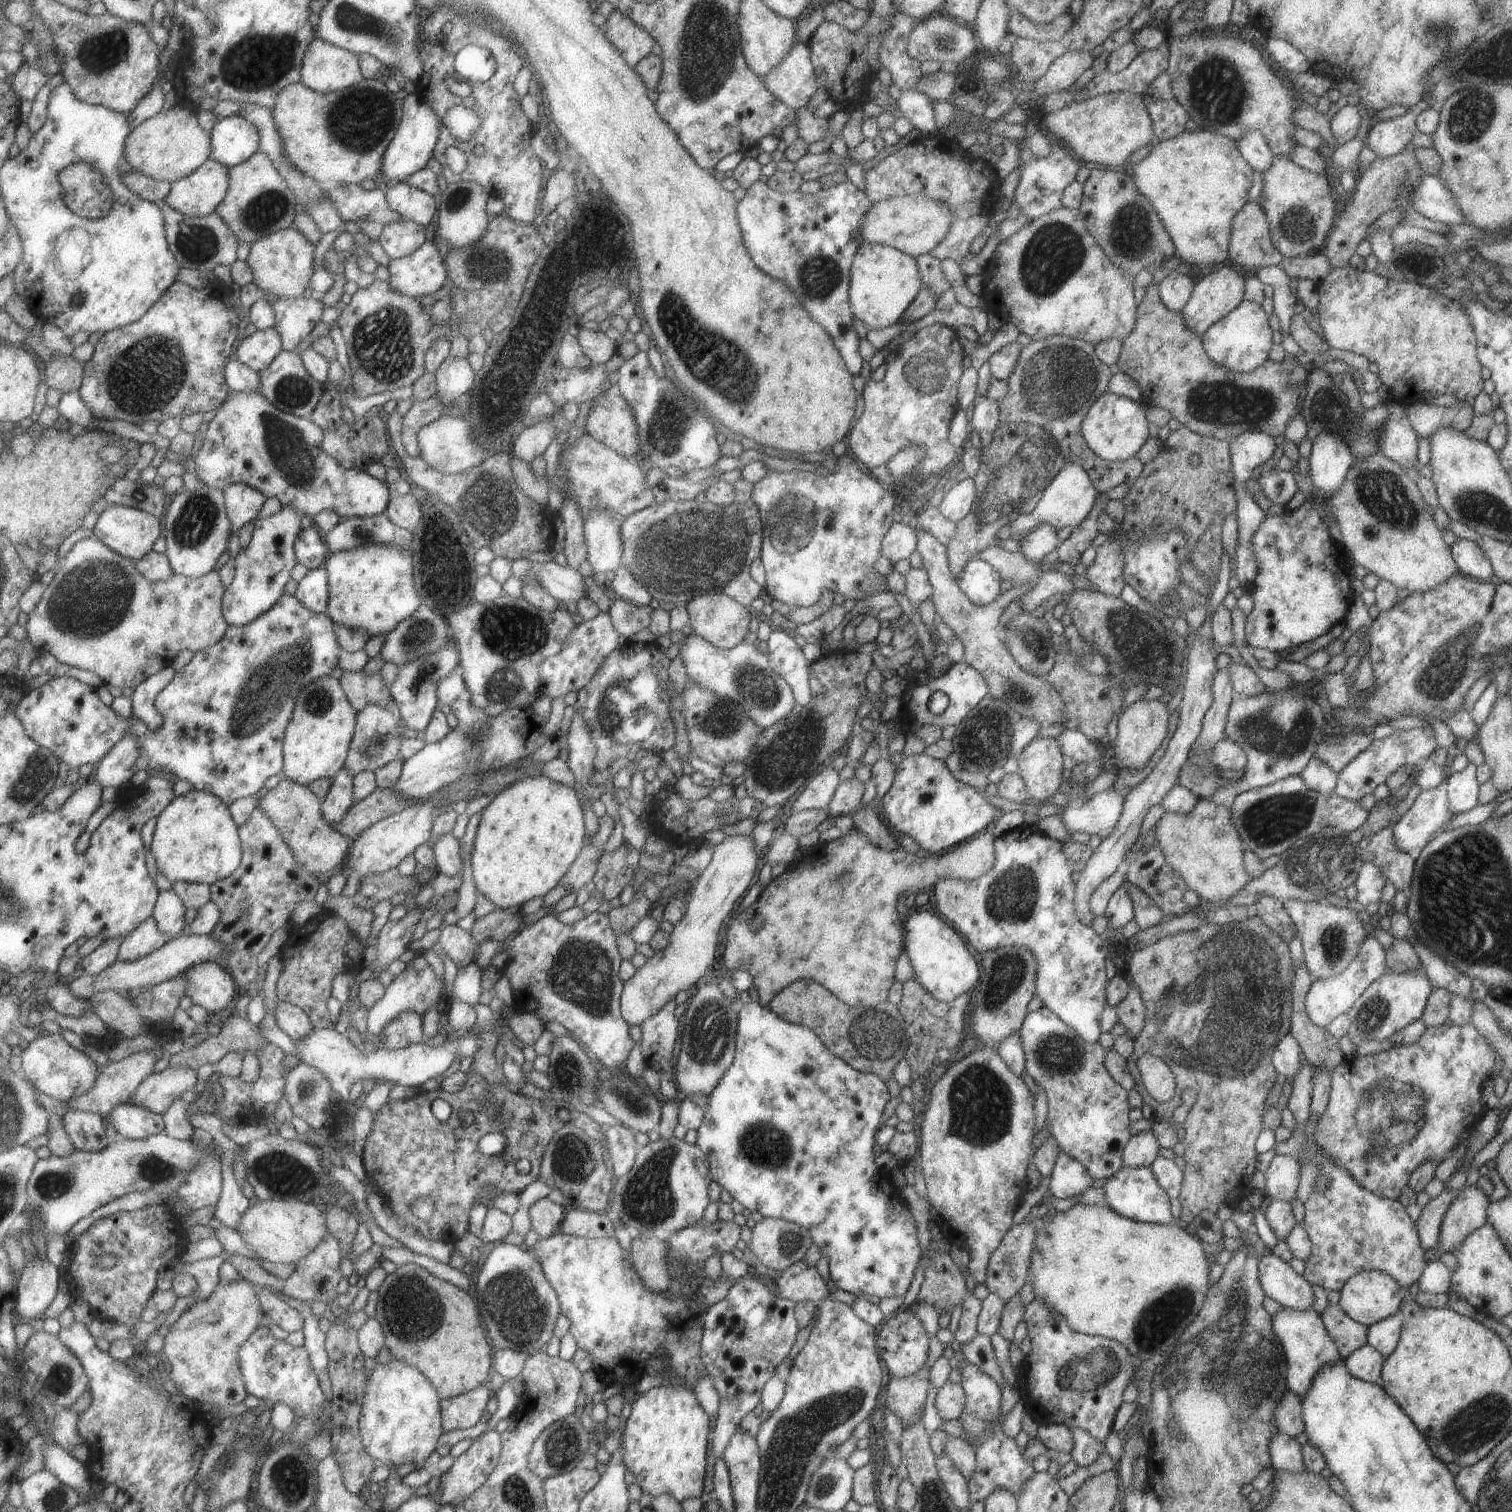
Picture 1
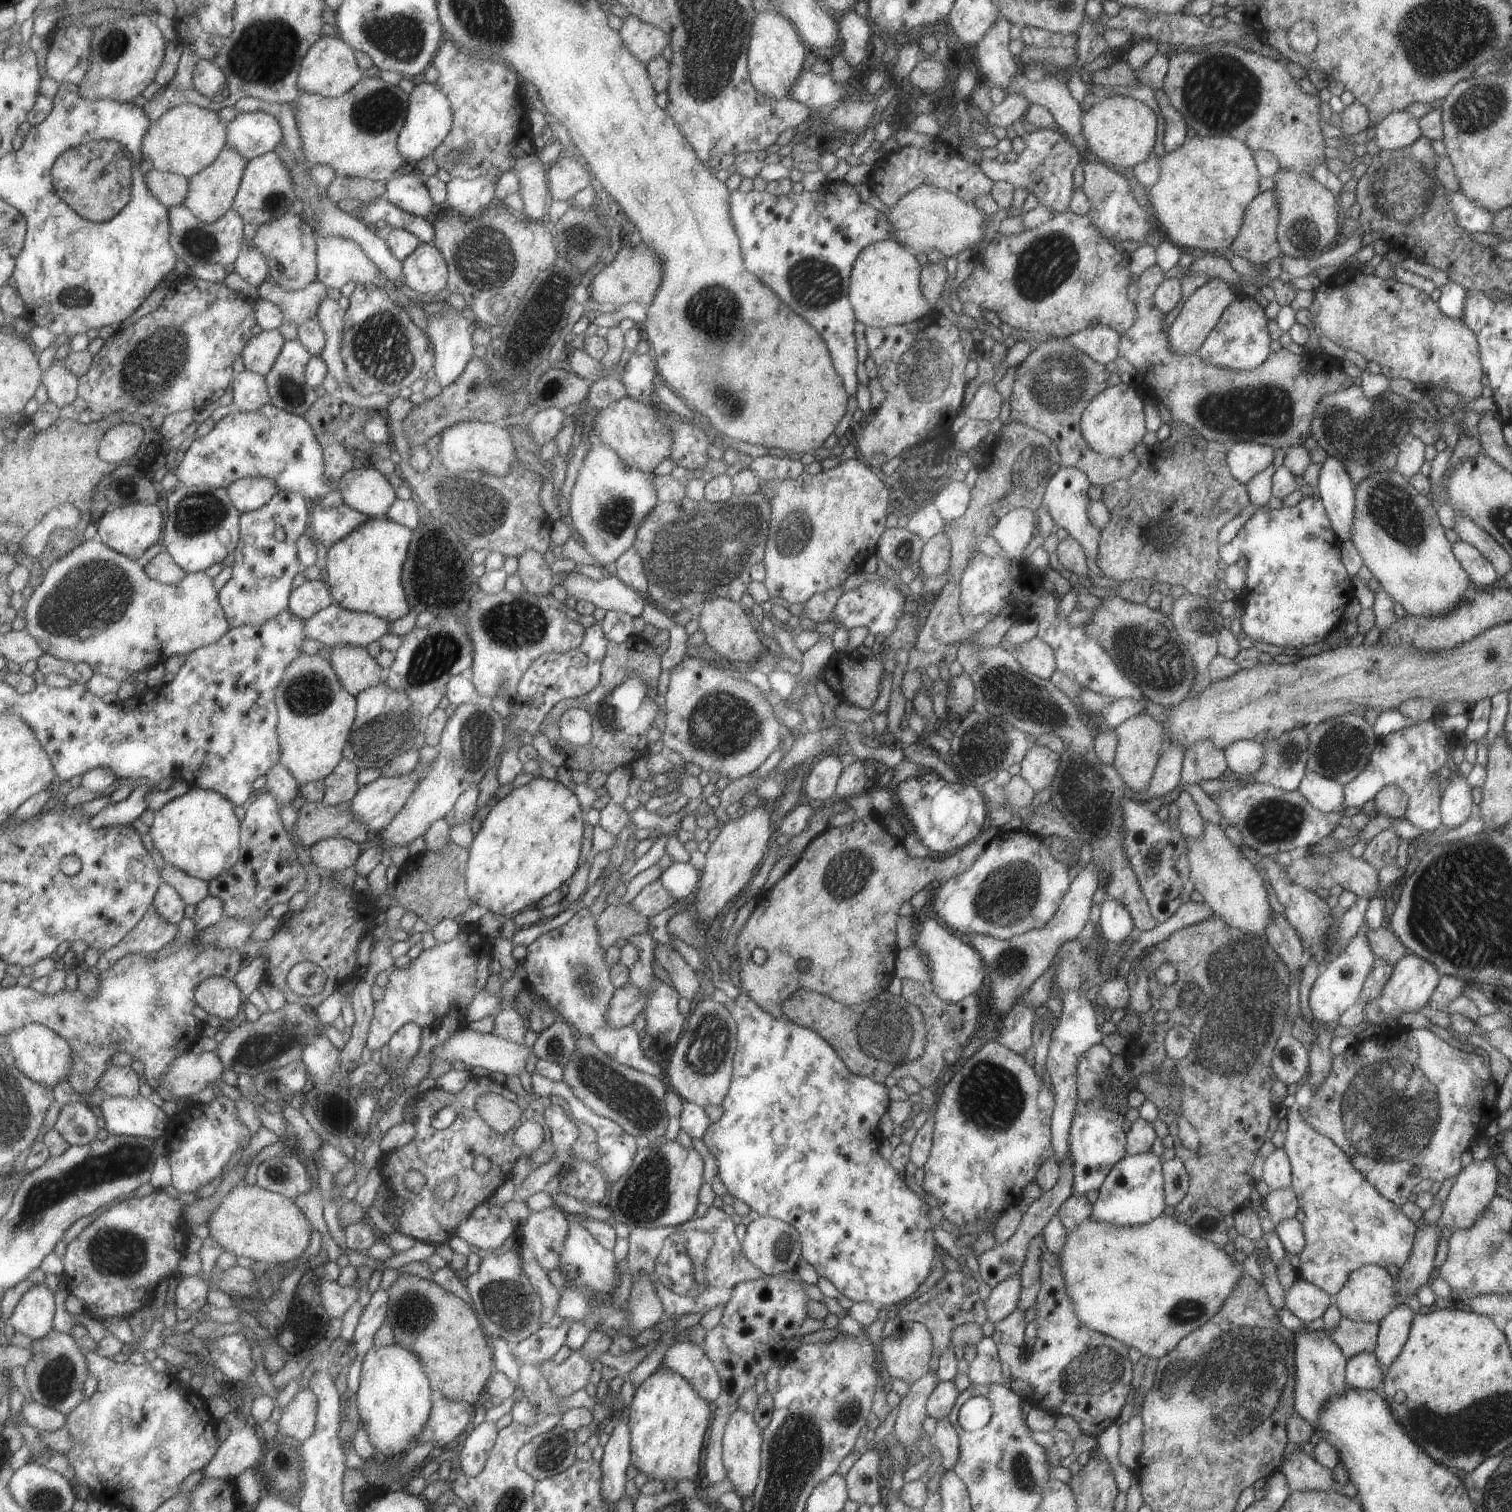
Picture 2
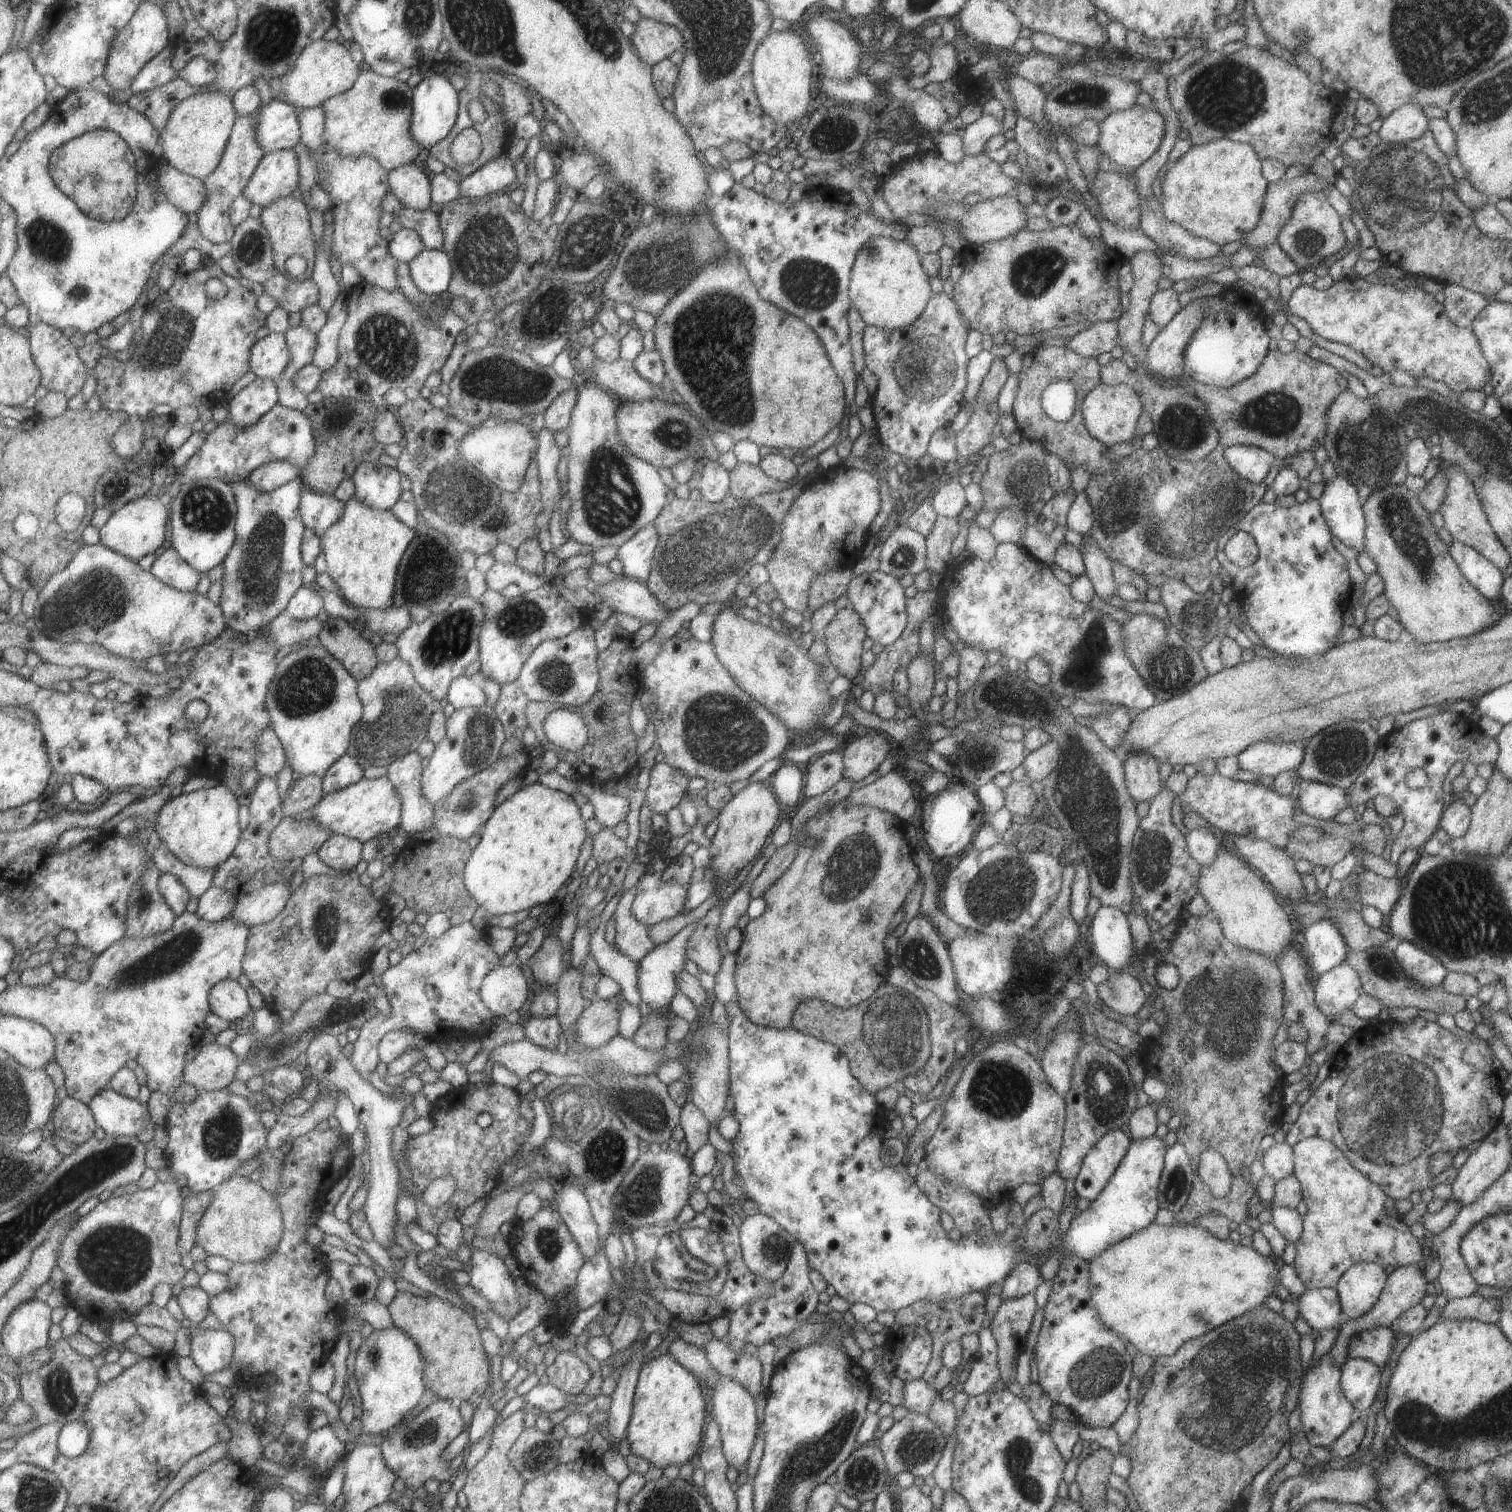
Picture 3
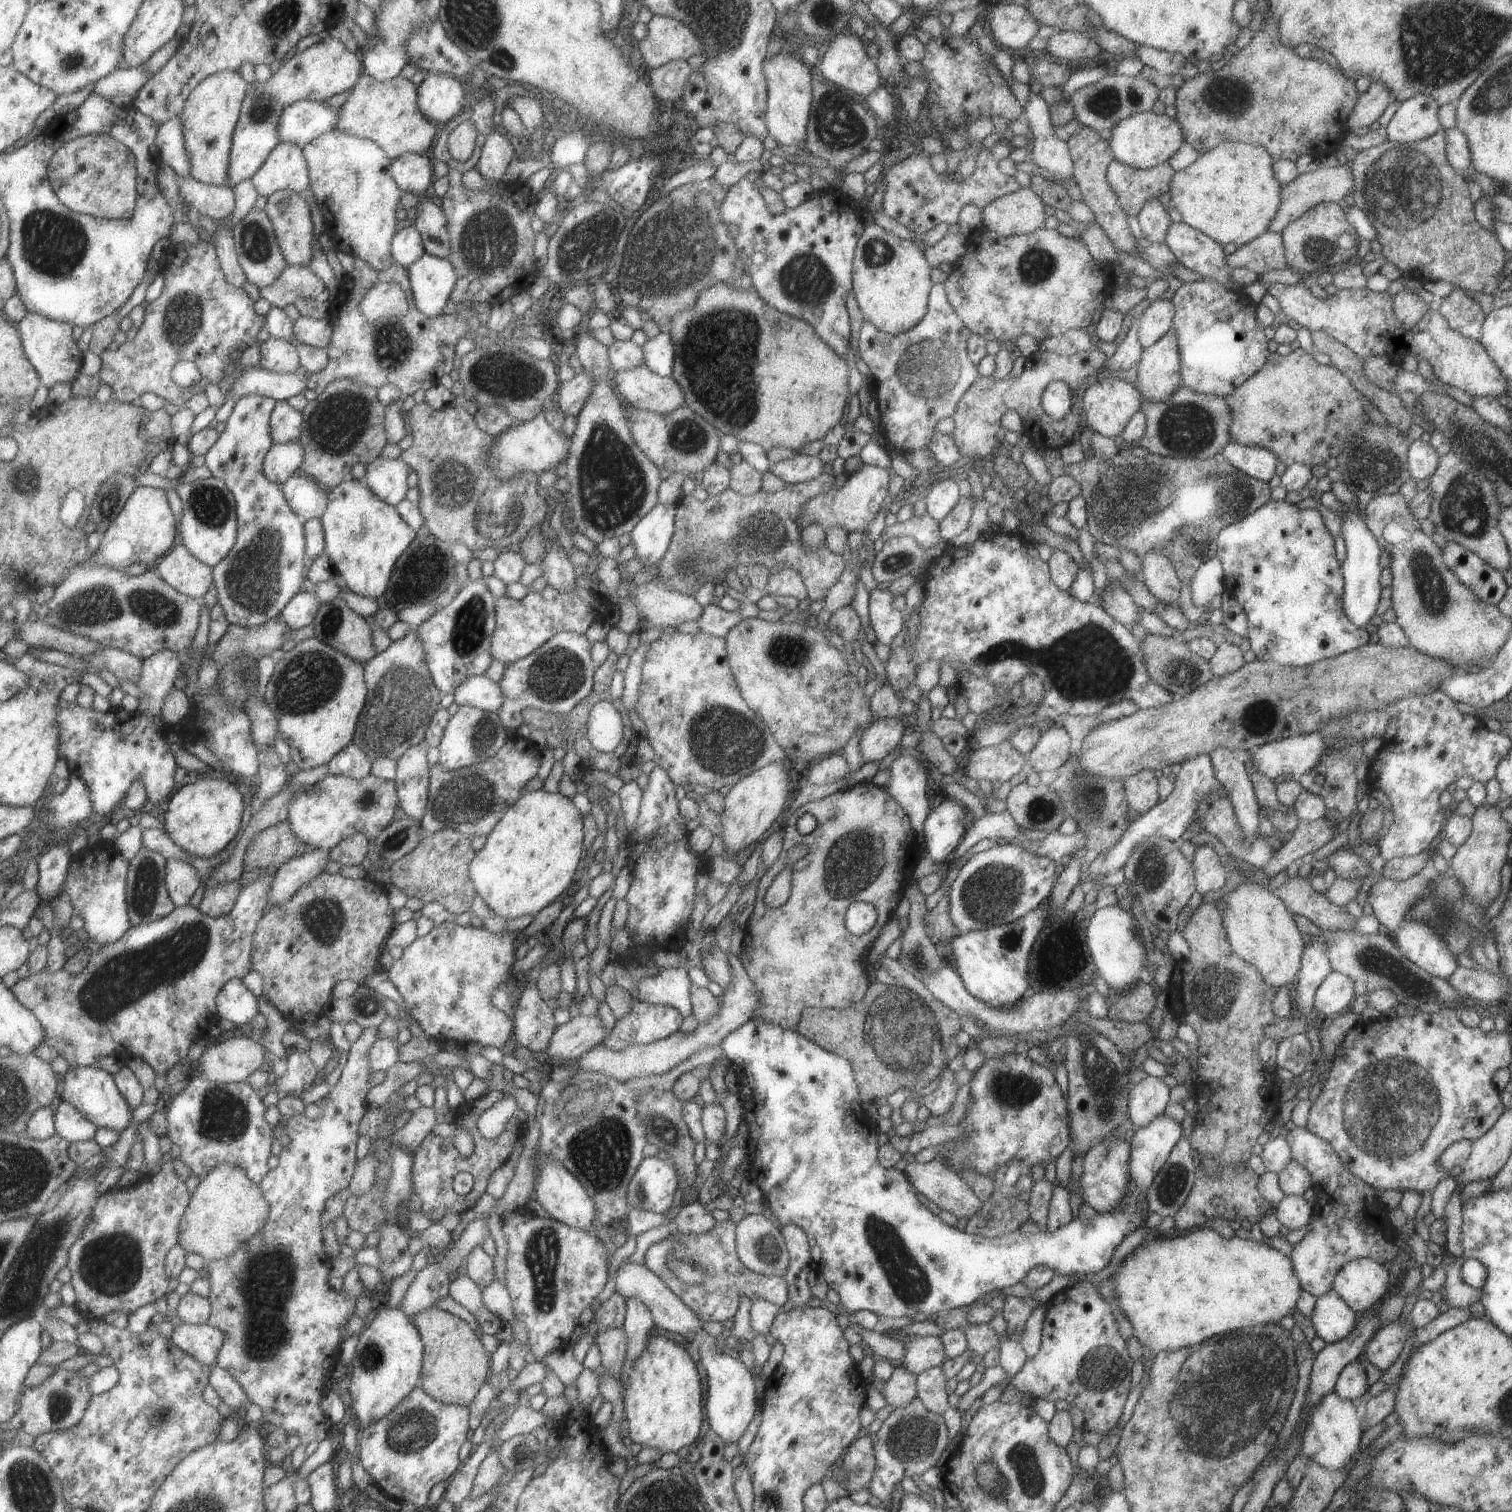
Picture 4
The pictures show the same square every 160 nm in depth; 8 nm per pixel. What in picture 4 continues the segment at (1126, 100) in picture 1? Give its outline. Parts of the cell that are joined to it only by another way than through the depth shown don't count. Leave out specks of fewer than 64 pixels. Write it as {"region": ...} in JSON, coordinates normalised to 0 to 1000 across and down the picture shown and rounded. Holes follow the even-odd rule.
{"region":[[[760,73],[740,79],[735,83],[735,91],[732,94],[735,104],[738,106],[751,112],[759,112],[770,108],[782,95],[783,93],[777,79]]]}

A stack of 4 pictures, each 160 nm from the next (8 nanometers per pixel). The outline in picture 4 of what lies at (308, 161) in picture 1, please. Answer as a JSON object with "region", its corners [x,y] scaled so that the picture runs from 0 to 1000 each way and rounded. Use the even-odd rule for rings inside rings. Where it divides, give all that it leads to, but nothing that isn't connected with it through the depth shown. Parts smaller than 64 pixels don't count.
{"region":[[[241,48],[225,71],[222,86],[239,92],[245,92],[253,97],[259,106],[266,104],[268,101],[280,103],[288,94],[290,82],[280,75],[276,66],[276,56],[273,56],[272,53],[262,50],[258,54],[251,54]]]}

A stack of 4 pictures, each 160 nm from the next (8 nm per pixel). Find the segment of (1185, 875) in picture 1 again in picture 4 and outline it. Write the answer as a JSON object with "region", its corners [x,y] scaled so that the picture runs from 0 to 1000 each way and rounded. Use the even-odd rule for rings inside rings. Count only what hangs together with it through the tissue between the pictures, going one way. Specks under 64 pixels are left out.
{"region":[[[822,583],[810,591],[808,595],[810,597],[810,601],[808,603],[808,612],[814,628],[823,636],[828,638],[833,642],[836,649],[843,653],[844,655],[847,652],[855,652],[859,642],[862,623],[855,609],[855,604],[851,602],[847,595],[843,590],[837,589],[833,585]]]}

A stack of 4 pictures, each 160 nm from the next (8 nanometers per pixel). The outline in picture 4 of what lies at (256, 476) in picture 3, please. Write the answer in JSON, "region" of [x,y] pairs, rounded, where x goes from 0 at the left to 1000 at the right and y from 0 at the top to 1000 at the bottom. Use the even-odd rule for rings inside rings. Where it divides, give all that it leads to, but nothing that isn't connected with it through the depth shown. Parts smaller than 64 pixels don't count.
{"region":[[[198,292],[182,293],[175,302],[174,312],[179,319],[189,319],[191,316],[198,313],[202,302],[202,298]]]}

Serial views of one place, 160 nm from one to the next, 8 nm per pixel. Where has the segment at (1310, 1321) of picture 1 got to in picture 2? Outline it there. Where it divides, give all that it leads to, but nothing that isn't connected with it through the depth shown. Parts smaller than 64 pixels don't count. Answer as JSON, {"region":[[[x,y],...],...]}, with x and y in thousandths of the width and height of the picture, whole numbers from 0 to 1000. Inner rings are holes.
{"region":[[[861,877],[856,884],[856,916],[855,930],[858,937],[864,939],[870,946],[870,938],[873,930],[891,917],[889,907],[891,899],[887,896],[883,888],[875,880],[867,880]]]}

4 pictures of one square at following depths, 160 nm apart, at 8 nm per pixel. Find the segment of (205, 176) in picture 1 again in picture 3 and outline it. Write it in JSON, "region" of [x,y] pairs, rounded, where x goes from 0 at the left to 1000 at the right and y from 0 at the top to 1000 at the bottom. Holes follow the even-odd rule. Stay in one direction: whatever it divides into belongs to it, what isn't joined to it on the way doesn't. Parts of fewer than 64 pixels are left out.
{"region":[[[169,74],[156,79],[153,91],[144,111],[136,118],[134,118],[137,124],[138,129],[130,140],[130,148],[132,149],[135,157],[140,161],[153,160],[156,154],[156,151],[153,147],[153,136],[155,132],[161,128],[162,124],[165,122],[170,109],[177,101],[169,92],[169,79],[170,77],[171,74]]]}

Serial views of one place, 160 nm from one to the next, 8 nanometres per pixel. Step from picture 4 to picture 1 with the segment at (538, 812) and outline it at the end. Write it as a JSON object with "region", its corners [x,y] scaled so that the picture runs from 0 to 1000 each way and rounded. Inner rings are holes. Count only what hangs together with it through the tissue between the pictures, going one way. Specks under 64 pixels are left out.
{"region":[[[360,513],[345,515],[333,522],[319,535],[312,569],[315,587],[330,601],[344,601],[349,595],[360,593],[370,585],[388,554],[388,539],[382,522]]]}

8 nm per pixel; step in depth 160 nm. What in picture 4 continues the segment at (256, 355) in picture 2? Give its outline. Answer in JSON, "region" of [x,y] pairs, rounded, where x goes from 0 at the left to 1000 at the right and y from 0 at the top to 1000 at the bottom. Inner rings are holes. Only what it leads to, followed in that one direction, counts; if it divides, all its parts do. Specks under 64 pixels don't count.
{"region":[[[179,222],[171,231],[171,242],[175,245],[194,249],[200,242],[198,231],[192,225]]]}

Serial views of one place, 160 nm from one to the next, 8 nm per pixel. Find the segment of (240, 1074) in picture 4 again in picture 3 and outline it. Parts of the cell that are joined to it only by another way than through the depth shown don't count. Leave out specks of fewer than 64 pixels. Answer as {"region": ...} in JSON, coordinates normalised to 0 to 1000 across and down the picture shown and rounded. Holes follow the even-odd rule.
{"region":[[[136,691],[130,699],[123,703],[122,716],[134,722],[144,722],[155,714],[159,700],[149,691]]]}

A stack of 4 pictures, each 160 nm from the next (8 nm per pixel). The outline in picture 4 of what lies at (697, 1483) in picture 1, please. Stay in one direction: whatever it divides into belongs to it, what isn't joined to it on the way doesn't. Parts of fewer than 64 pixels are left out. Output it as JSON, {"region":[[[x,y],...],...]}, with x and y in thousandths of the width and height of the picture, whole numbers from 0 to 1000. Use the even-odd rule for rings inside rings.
{"region":[[[436,883],[429,885],[411,922],[412,940],[419,954],[425,958],[433,958],[436,962],[447,961],[462,950],[465,930],[462,909],[460,905],[460,897],[449,889]]]}

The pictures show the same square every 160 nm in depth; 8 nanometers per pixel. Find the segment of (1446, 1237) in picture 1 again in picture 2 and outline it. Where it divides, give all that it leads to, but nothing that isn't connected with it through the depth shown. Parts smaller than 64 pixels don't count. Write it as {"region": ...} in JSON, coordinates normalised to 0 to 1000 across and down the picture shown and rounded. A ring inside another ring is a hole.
{"region":[[[986,765],[979,769],[973,768],[970,771],[966,773],[954,796],[953,804],[950,807],[952,811],[957,811],[960,813],[972,812],[976,808],[976,806],[978,806],[979,803],[981,803],[985,794],[988,792],[990,776]]]}

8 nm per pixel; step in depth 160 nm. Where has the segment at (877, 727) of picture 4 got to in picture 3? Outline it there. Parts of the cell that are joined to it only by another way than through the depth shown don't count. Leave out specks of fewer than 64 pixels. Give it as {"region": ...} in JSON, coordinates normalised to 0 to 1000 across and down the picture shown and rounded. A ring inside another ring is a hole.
{"region":[[[575,482],[572,487],[560,488],[557,498],[557,514],[564,518],[580,509],[586,501],[588,493],[585,487]]]}

